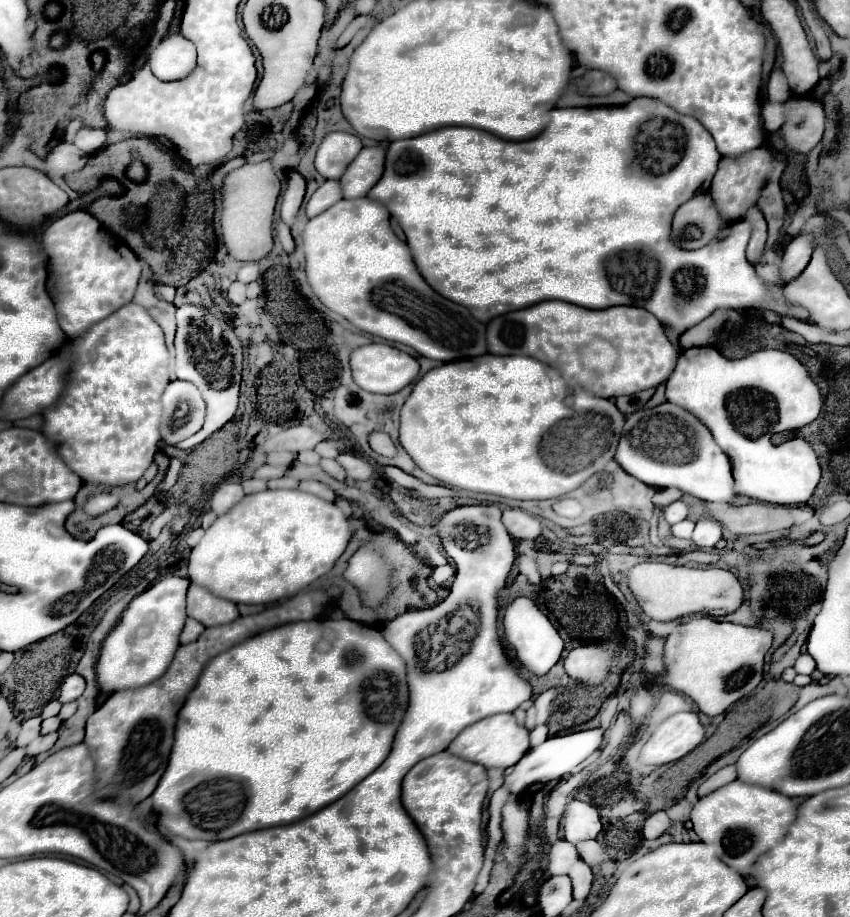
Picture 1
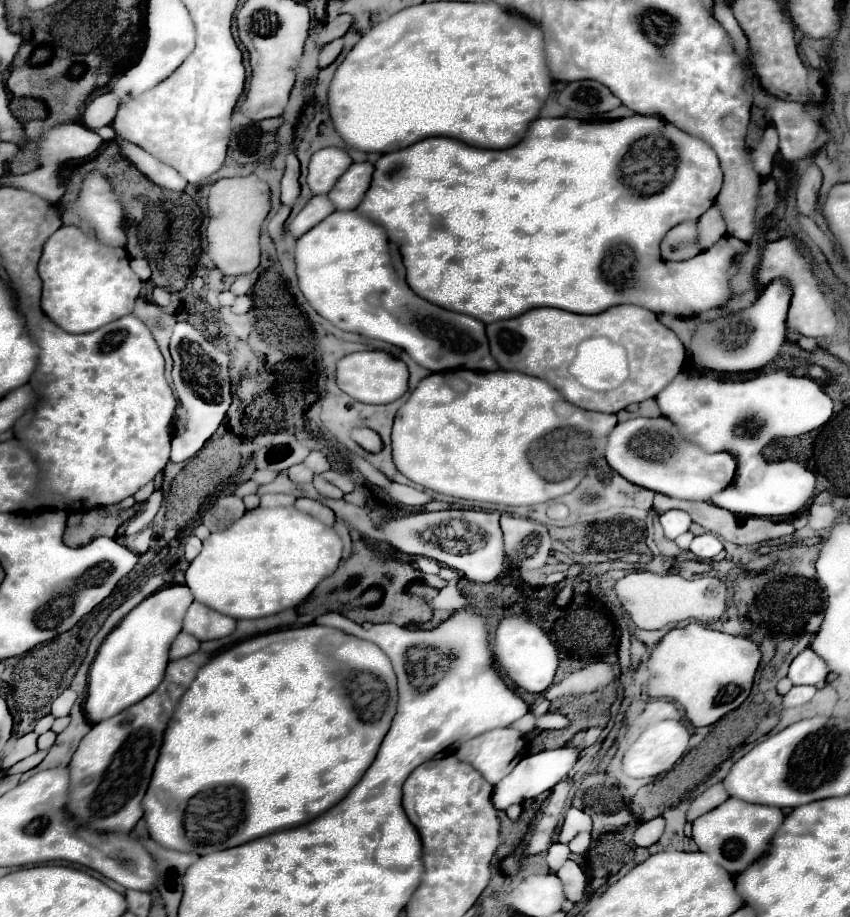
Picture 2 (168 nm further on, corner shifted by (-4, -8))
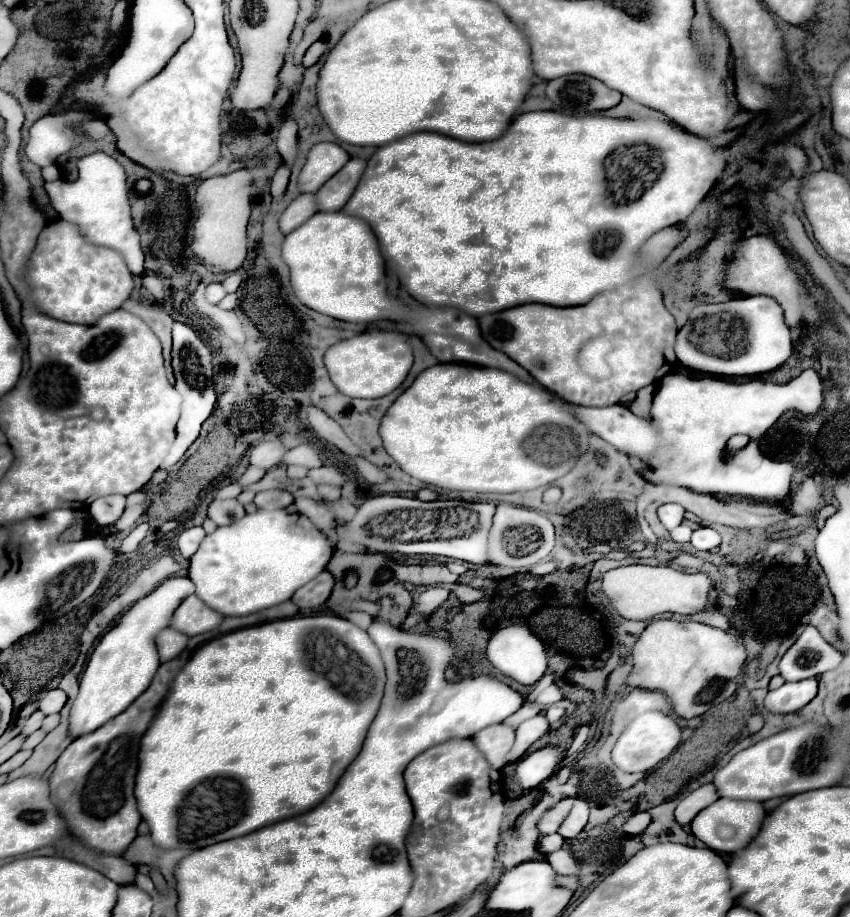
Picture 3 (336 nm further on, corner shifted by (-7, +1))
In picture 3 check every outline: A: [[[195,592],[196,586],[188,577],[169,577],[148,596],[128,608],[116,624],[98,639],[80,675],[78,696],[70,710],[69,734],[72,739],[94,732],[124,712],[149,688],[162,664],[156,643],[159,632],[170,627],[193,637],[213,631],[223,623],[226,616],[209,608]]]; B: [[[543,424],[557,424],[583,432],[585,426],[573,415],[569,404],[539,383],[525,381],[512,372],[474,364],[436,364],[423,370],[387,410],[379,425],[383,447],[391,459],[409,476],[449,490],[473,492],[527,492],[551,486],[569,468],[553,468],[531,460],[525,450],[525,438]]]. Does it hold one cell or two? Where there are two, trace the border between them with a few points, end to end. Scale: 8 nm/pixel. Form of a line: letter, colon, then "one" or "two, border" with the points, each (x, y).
A: two, border (194, 593), (188, 595), (176, 607), (169, 621), (170, 626)
B: one

